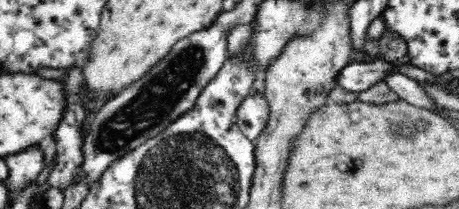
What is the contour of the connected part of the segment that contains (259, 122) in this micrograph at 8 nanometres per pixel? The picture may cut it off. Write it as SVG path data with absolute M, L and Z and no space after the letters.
M253 91L240 102L236 117L241 132L249 140L257 140L270 120L267 97L261 92Z

